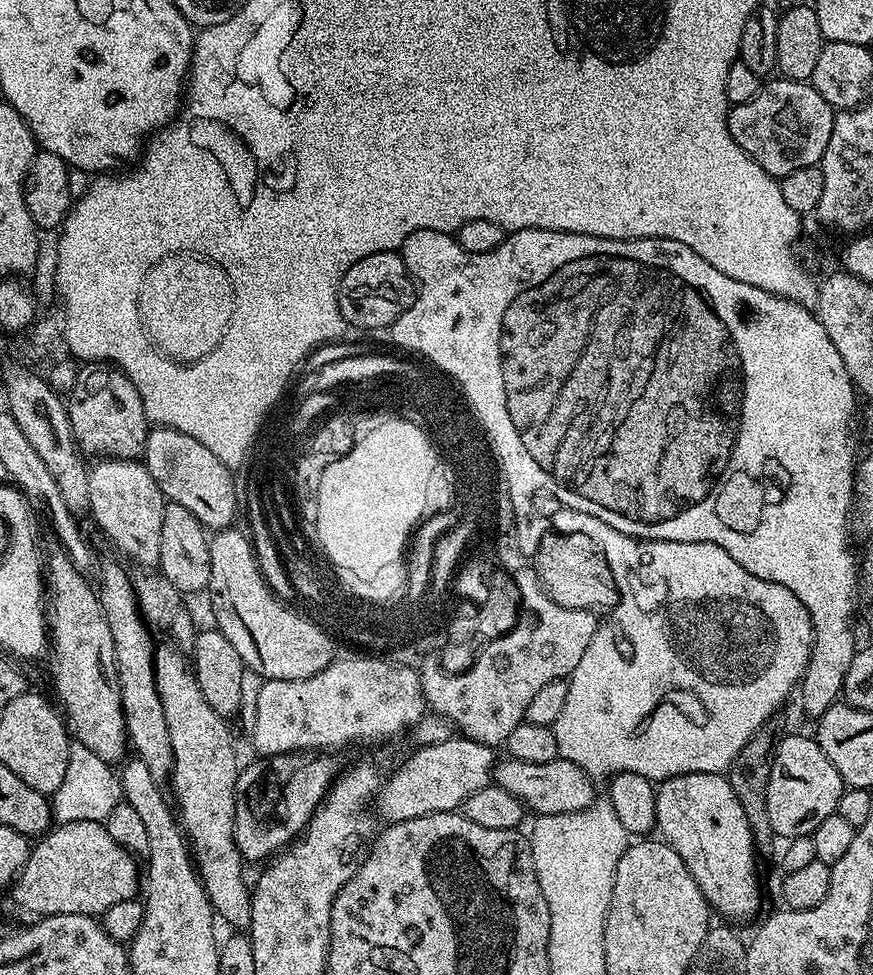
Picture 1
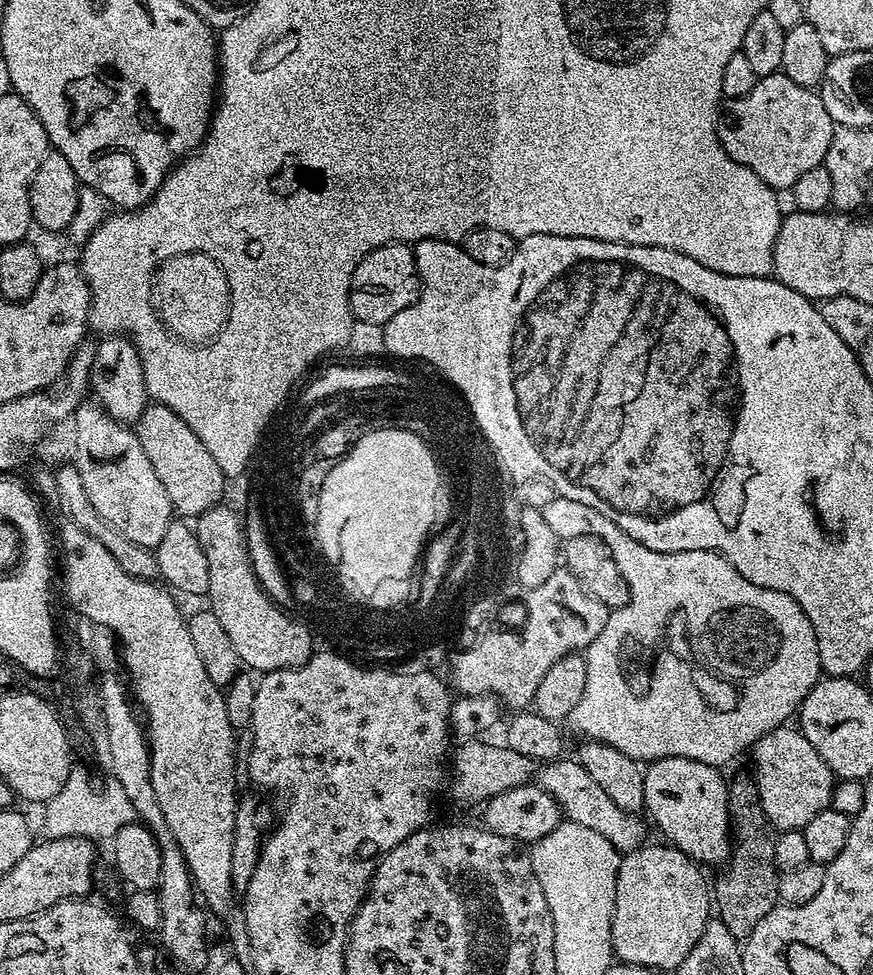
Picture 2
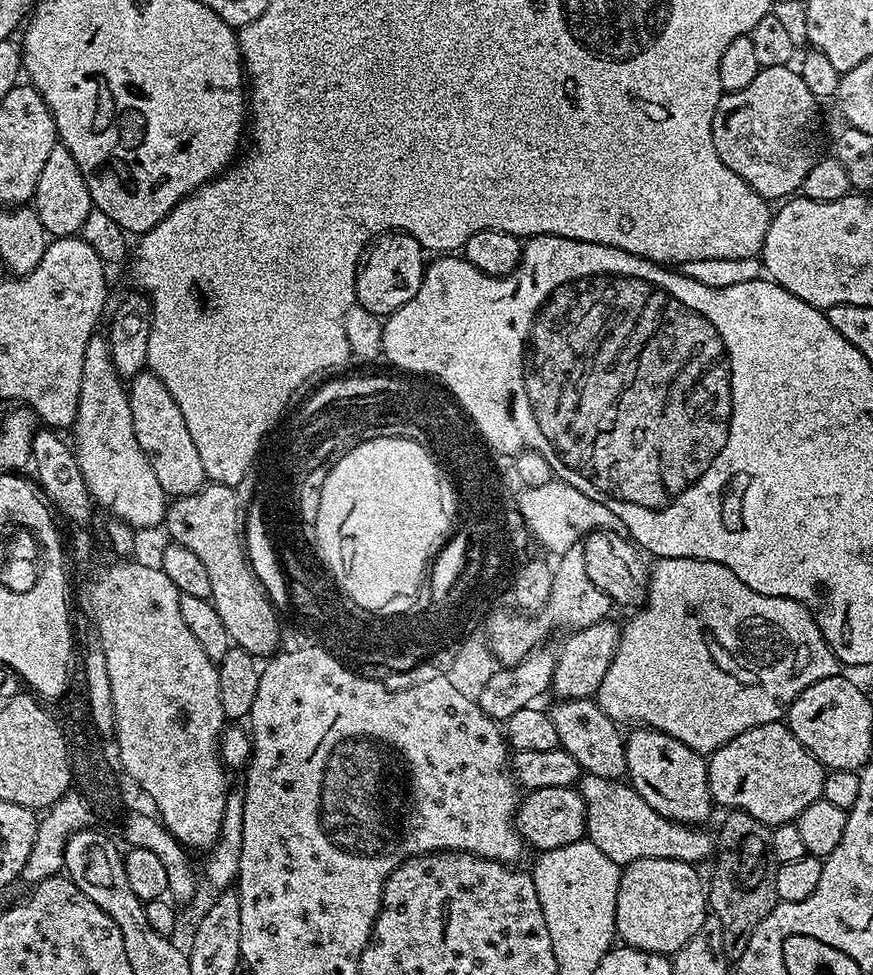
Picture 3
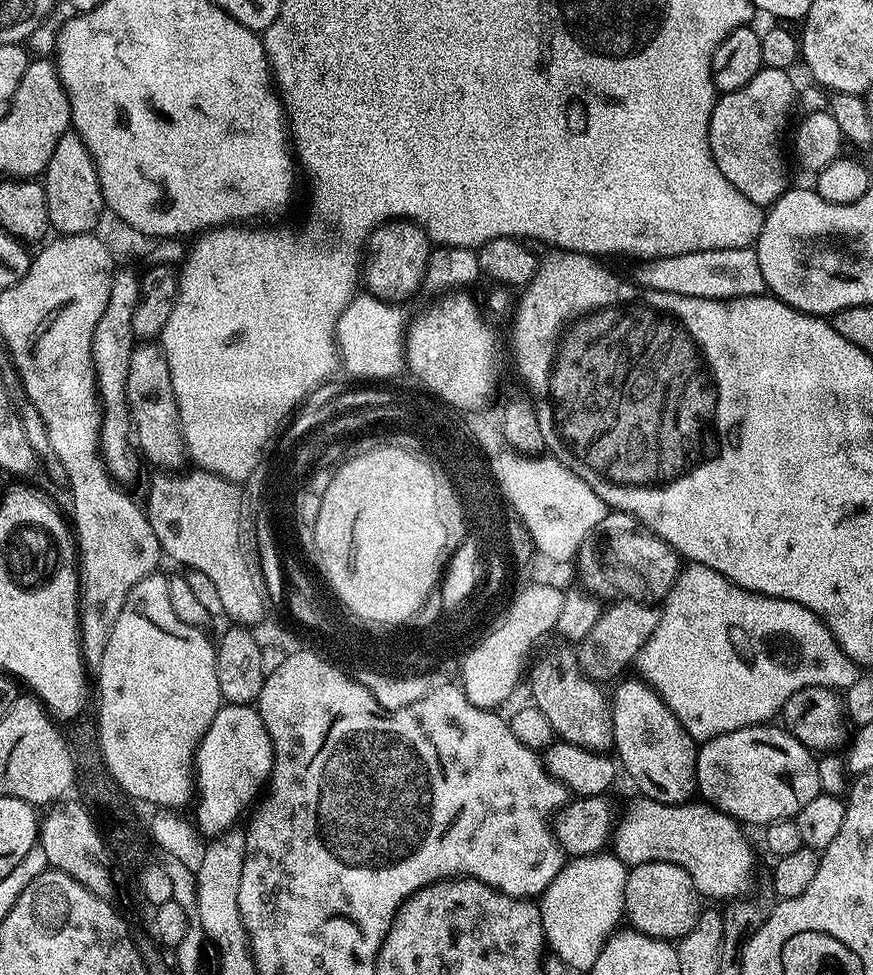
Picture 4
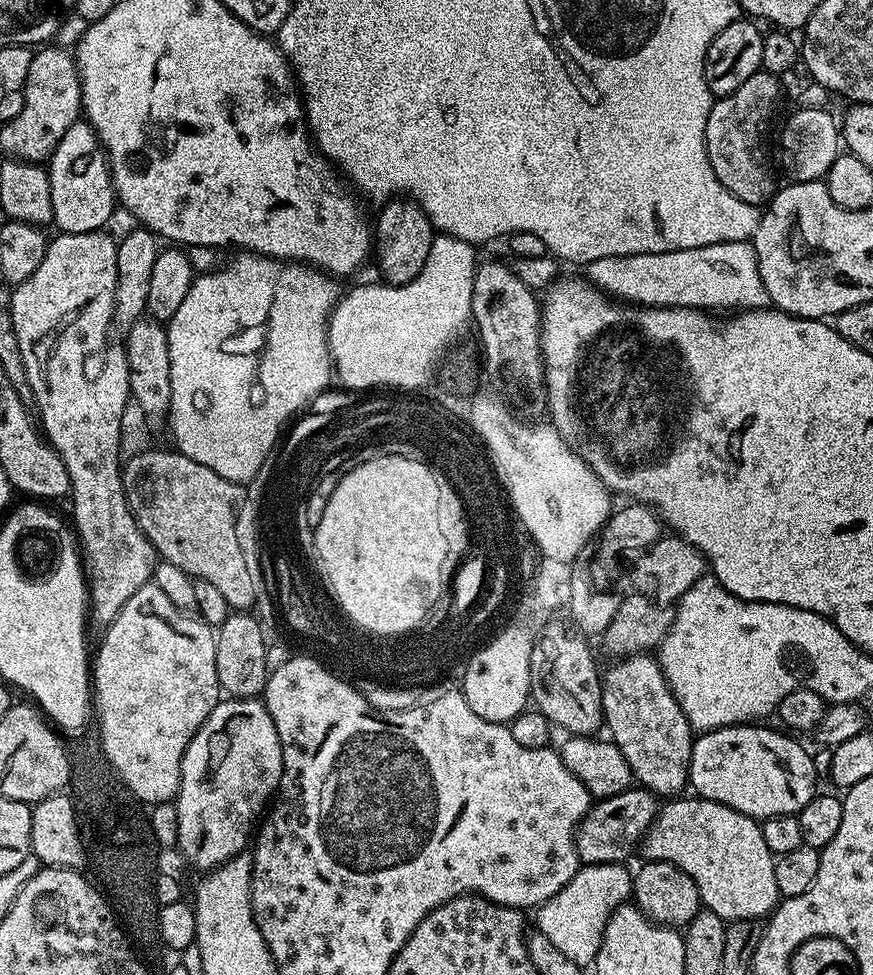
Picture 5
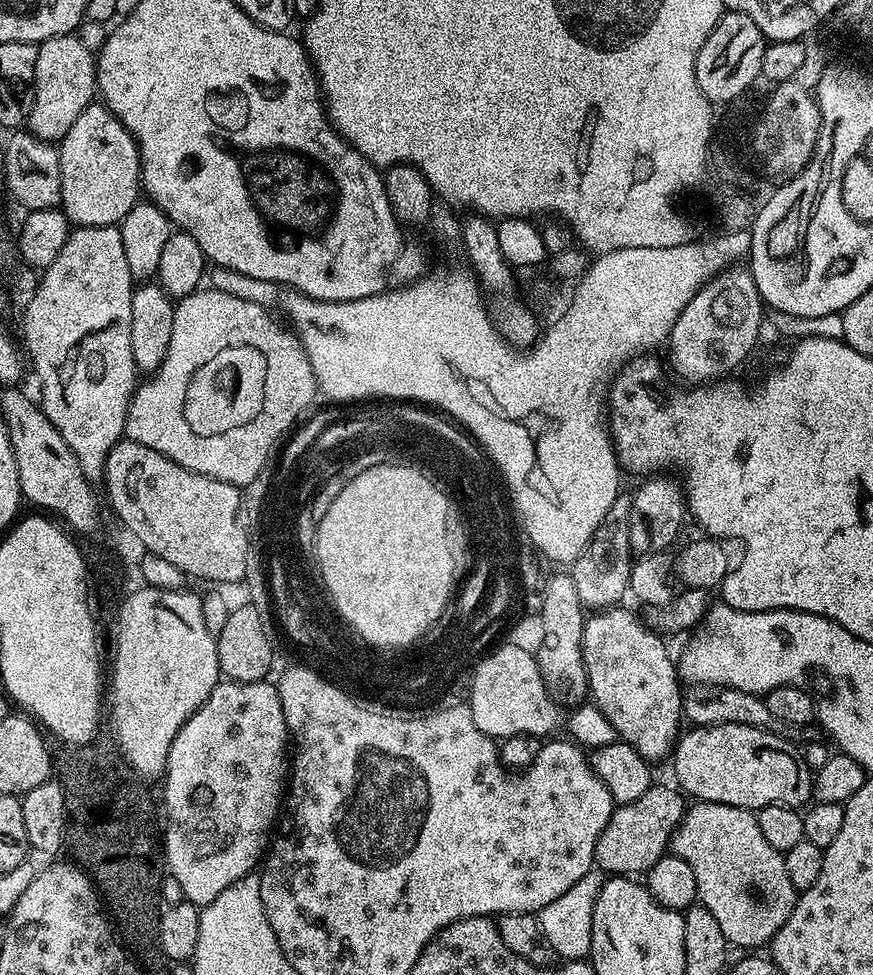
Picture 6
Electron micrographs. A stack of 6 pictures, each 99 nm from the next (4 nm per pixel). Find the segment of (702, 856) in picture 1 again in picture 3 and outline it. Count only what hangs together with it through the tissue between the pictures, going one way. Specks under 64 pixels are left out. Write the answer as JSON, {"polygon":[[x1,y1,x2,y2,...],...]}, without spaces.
{"polygon":[[636,726,627,733,624,749,626,750,627,783,658,814,676,820,680,824,700,826,714,809,714,801,708,789,708,766,705,757,695,752,690,746,678,742,678,738,668,736,653,728]]}

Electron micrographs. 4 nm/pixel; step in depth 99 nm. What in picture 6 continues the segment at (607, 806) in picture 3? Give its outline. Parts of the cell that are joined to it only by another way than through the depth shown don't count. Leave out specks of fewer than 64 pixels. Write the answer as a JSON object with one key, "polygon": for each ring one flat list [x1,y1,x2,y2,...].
{"polygon":[[693,803,672,836,670,852,690,862,699,903,714,914,733,949,760,950,763,944,771,945,774,934,790,918,798,893,786,874,784,853,766,842,753,809]]}

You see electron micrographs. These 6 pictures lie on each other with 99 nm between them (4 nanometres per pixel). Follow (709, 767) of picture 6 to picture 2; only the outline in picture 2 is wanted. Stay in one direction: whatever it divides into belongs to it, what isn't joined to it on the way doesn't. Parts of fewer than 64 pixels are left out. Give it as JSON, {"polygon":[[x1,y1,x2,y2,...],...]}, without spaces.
{"polygon":[[781,726,770,730,770,734,762,737,752,745,750,757,756,763,754,779,758,786,758,794,762,802,762,810,766,810,766,818,780,832,798,832,804,829,822,810,830,807,834,777,832,771,822,762,818,750,806,742,806,738,796,726]]}

